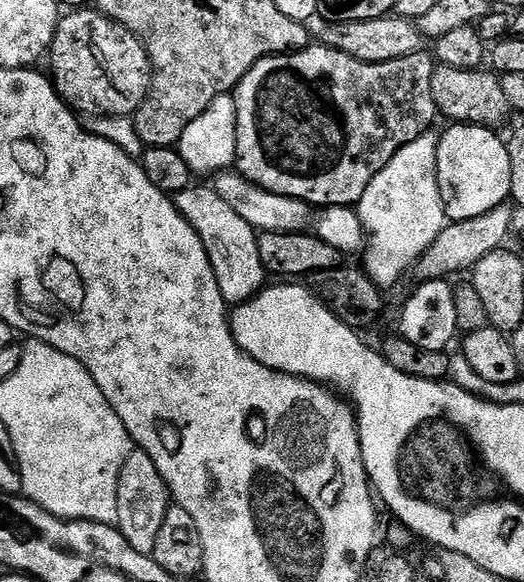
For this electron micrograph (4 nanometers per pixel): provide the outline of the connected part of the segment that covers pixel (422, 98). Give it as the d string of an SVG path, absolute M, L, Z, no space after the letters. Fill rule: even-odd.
M311 45L303 51L292 51L284 55L270 55L256 64L251 71L239 81L233 92L236 105L236 125L238 136L236 137L236 170L248 181L260 185L273 195L283 195L293 199L301 199L303 203L310 204L314 209L327 207L354 207L364 197L364 189L372 185L376 173L384 169L396 157L404 145L416 141L416 137L426 134L435 126L434 119L438 115L438 106L434 104L432 97L432 77L436 59L433 54L420 50L415 55L400 57L396 61L384 61L383 63L365 63L356 61L356 57L348 57L348 53L340 53L336 49L325 45Z

